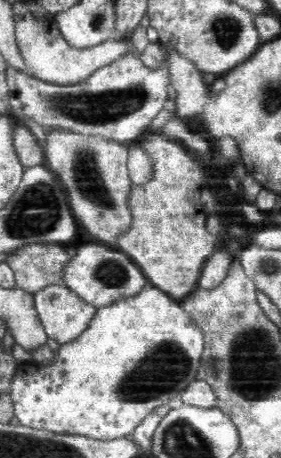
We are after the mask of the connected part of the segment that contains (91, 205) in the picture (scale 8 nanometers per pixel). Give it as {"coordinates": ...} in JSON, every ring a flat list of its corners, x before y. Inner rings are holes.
{"coordinates":[[56,131,55,134,45,132,45,164,51,169,66,191,70,201,70,210,74,219,89,234,89,238,111,247,117,246,117,238,132,228,132,214,129,211,129,194,131,194,131,173,128,171,128,148,115,143,114,140,92,138,83,135,70,134,70,131]]}

